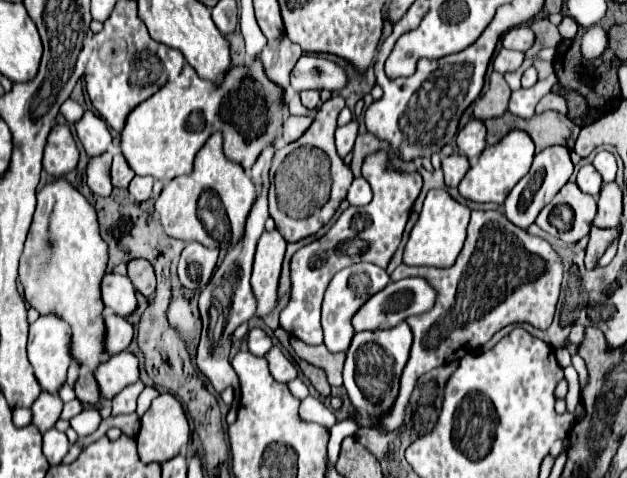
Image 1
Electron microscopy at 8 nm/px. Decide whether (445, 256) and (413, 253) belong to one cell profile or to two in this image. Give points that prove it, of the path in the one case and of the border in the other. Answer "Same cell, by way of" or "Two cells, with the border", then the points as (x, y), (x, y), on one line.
Same cell, by way of (431, 245)

